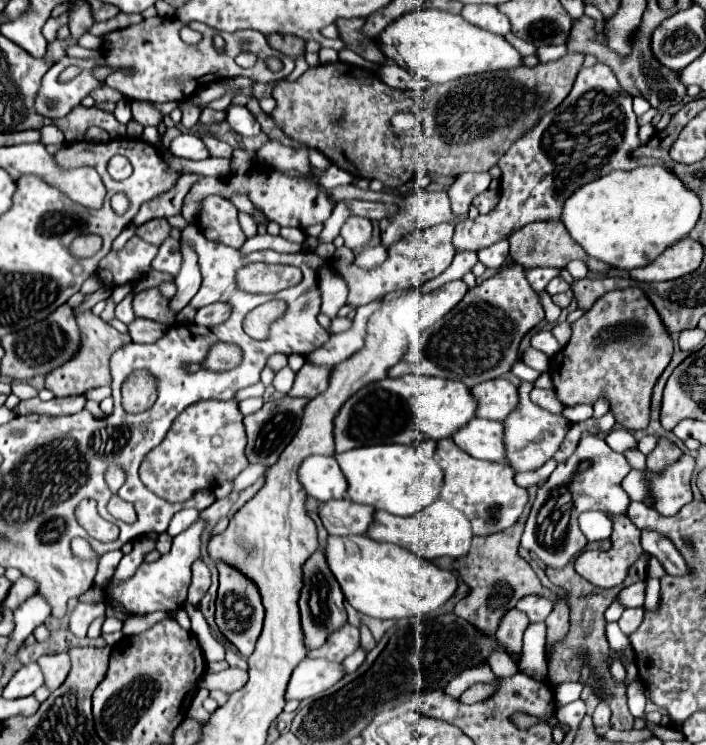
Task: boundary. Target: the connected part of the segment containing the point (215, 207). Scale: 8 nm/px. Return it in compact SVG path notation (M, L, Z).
M210 195L202 199L196 225L208 241L230 247L242 247L246 243L246 235L238 223L238 209L224 197Z

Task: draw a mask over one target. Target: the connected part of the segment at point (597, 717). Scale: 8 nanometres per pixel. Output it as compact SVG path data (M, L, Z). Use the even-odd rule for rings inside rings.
M606 701L598 703L592 719L594 719L594 725L608 725L608 721L610 721L610 707L608 707Z

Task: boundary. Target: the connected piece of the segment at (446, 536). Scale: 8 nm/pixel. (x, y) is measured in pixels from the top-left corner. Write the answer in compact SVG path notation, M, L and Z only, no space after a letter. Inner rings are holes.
M438 497L438 501L424 507L420 513L412 517L396 517L388 511L376 511L376 517L368 529L368 537L374 541L400 545L404 549L414 551L416 555L424 559L436 559L444 555L458 559L458 557L464 557L470 549L472 527L468 517L464 517L464 513L460 513L458 509L454 509L452 505L448 505L446 501Z

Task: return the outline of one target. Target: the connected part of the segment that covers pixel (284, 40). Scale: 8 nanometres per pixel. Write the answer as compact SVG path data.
M272 33L266 37L270 47L282 51L284 55L296 57L300 53L304 53L304 41L300 37L292 37L292 35L282 35L282 33Z

